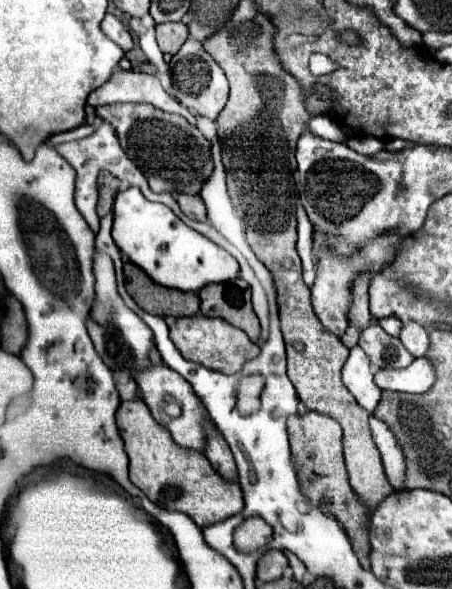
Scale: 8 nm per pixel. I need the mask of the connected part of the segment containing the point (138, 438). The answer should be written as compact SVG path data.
M142 399L122 403L116 411L116 421L130 457L130 479L152 503L188 515L198 527L214 525L242 511L244 499L240 485L222 479L200 451L178 447L170 431L154 421Z

